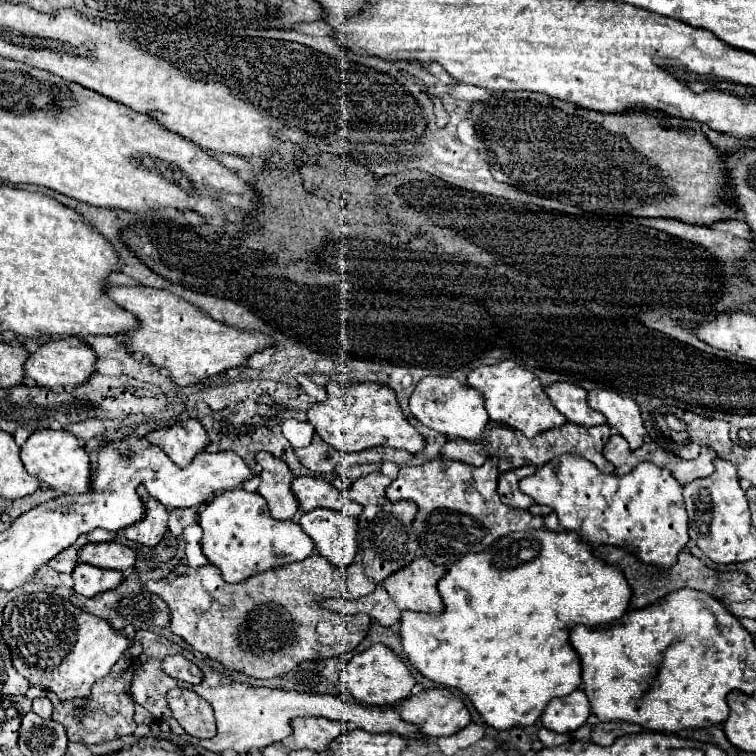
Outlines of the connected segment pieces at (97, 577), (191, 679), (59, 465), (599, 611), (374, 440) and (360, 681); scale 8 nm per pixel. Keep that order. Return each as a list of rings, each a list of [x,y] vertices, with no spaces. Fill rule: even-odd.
[[[78,563],[72,571],[72,579],[74,579],[74,591],[84,595],[84,597],[94,597],[102,591],[114,589],[120,585],[120,581],[124,579],[122,571],[116,569],[100,569],[100,567],[92,567],[88,563]]]
[[[168,655],[162,661],[162,667],[164,667],[164,673],[168,673],[174,679],[180,679],[192,685],[198,685],[202,681],[202,671],[182,655]]]
[[[38,429],[34,431],[28,441],[22,445],[22,463],[30,471],[30,475],[38,477],[48,487],[68,493],[80,495],[90,491],[90,459],[84,447],[80,447],[78,439],[70,431],[52,431],[52,429]]]
[[[546,529],[512,533],[492,543],[490,551],[464,556],[438,581],[438,591],[444,601],[440,615],[402,613],[402,651],[426,679],[462,691],[484,723],[498,731],[534,725],[548,701],[578,689],[582,669],[576,651],[568,643],[570,629],[574,625],[604,625],[620,619],[630,601],[630,587],[616,567],[596,559],[590,547],[574,533],[552,533]]]
[[[330,381],[326,385],[326,391],[328,399],[310,407],[308,421],[314,425],[316,433],[334,449],[344,453],[364,451],[376,445],[406,449],[410,453],[418,453],[424,449],[424,437],[414,425],[410,425],[396,401],[396,393],[390,387],[378,383],[352,383],[340,387],[340,383]]]
[[[382,643],[372,645],[364,653],[354,655],[346,665],[344,681],[346,681],[346,687],[350,689],[352,697],[364,705],[396,705],[410,695],[410,689],[416,683],[408,671],[408,667],[400,661],[400,657]]]

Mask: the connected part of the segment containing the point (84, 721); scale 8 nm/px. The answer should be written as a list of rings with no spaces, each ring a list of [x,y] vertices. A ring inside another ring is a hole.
[[[122,657],[112,667],[112,671],[104,679],[100,679],[100,683],[92,685],[92,695],[88,699],[70,699],[68,703],[60,703],[60,699],[56,699],[56,693],[48,691],[46,697],[54,705],[52,719],[56,723],[64,725],[70,741],[80,741],[80,743],[86,743],[86,745],[132,735],[134,729],[136,729],[136,723],[134,723],[136,701],[130,695],[132,675],[136,675],[136,671],[132,671],[132,663],[126,657]]]

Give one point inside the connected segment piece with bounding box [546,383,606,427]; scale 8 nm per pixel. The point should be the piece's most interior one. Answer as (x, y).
(570, 400)

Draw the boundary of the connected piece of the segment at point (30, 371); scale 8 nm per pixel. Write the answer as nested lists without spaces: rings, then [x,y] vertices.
[[[62,337],[42,345],[36,353],[32,353],[24,369],[26,377],[32,377],[42,387],[76,387],[88,383],[96,373],[96,353],[80,337]]]

